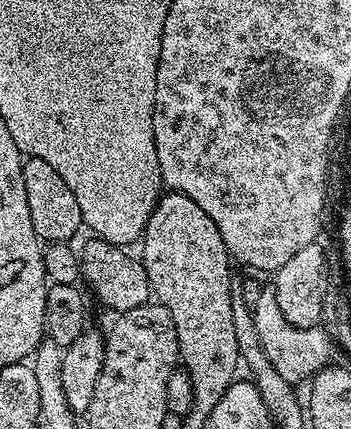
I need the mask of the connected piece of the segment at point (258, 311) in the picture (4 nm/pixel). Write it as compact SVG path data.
M273 285L262 286L260 300L256 300L252 311L259 344L265 355L268 356L268 360L272 362L273 367L277 372L280 372L280 375L284 376L284 380L293 384L299 384L302 381L305 383L307 380L313 379L314 375L331 361L331 335L321 325L293 326L283 312L280 312Z

